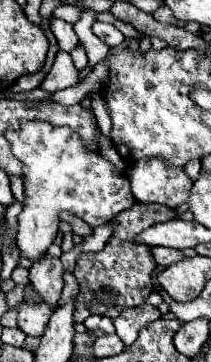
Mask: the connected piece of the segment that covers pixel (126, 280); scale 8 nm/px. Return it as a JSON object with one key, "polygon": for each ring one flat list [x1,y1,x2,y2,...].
{"polygon":[[134,203,132,209,116,215,114,221,118,223,118,229,100,253,82,253,78,257,74,269,74,277,80,283,76,301,76,323,84,323,90,315,106,315,112,319,124,307,144,305,144,297,152,291,152,271,156,269,156,263,152,259,150,247,136,245,134,235,154,225,158,219,168,221,170,217,176,217,176,213,164,205]]}

